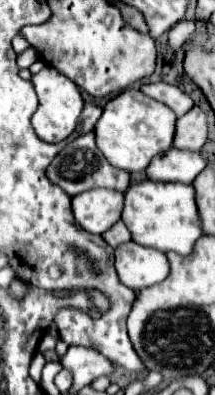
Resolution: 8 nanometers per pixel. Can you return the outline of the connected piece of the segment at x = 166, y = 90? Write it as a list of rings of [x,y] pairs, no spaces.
[[[143,83],[141,91],[161,103],[165,103],[167,107],[171,107],[175,111],[177,117],[185,115],[191,107],[193,107],[193,99],[189,95],[185,95],[179,87],[169,85],[169,83]]]

